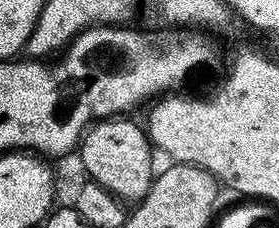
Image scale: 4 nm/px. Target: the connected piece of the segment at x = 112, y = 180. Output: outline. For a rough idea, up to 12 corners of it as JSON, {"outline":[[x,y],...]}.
{"outline":[[96,120],[77,145],[88,177],[138,202],[157,175],[144,125]]}

